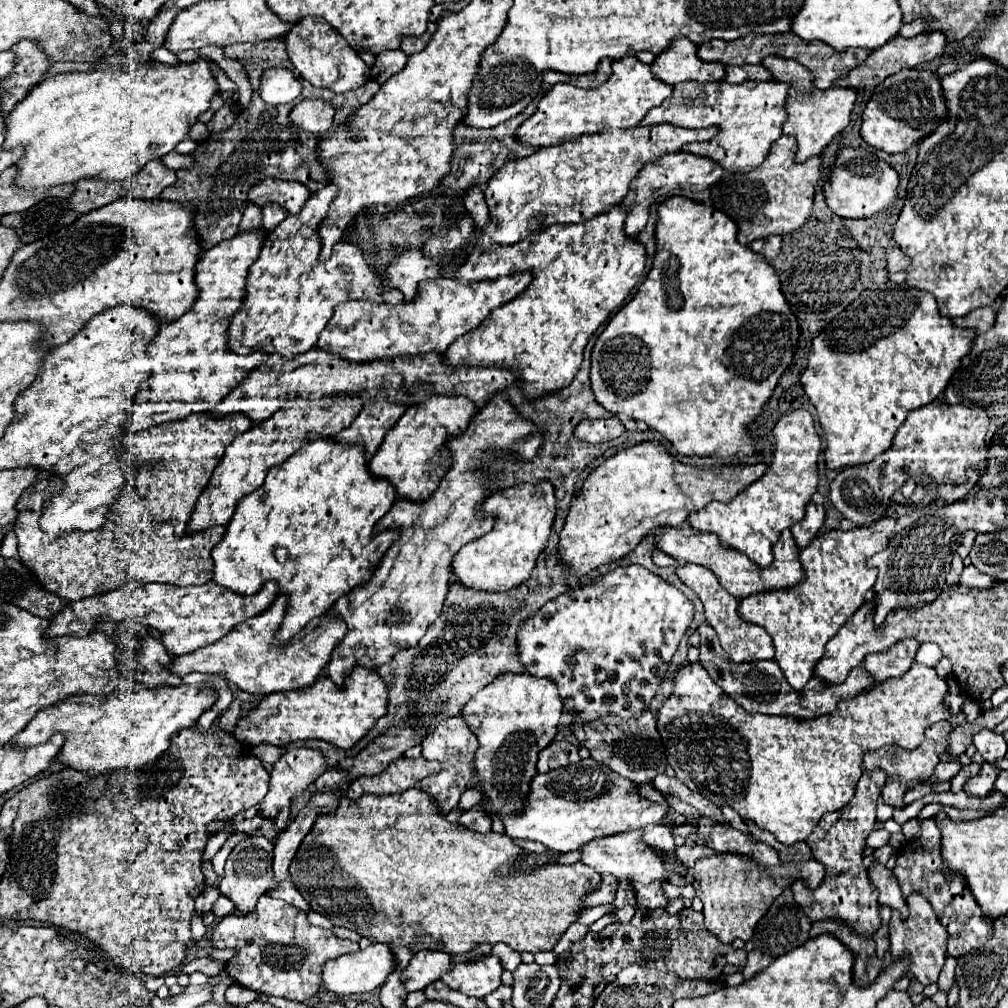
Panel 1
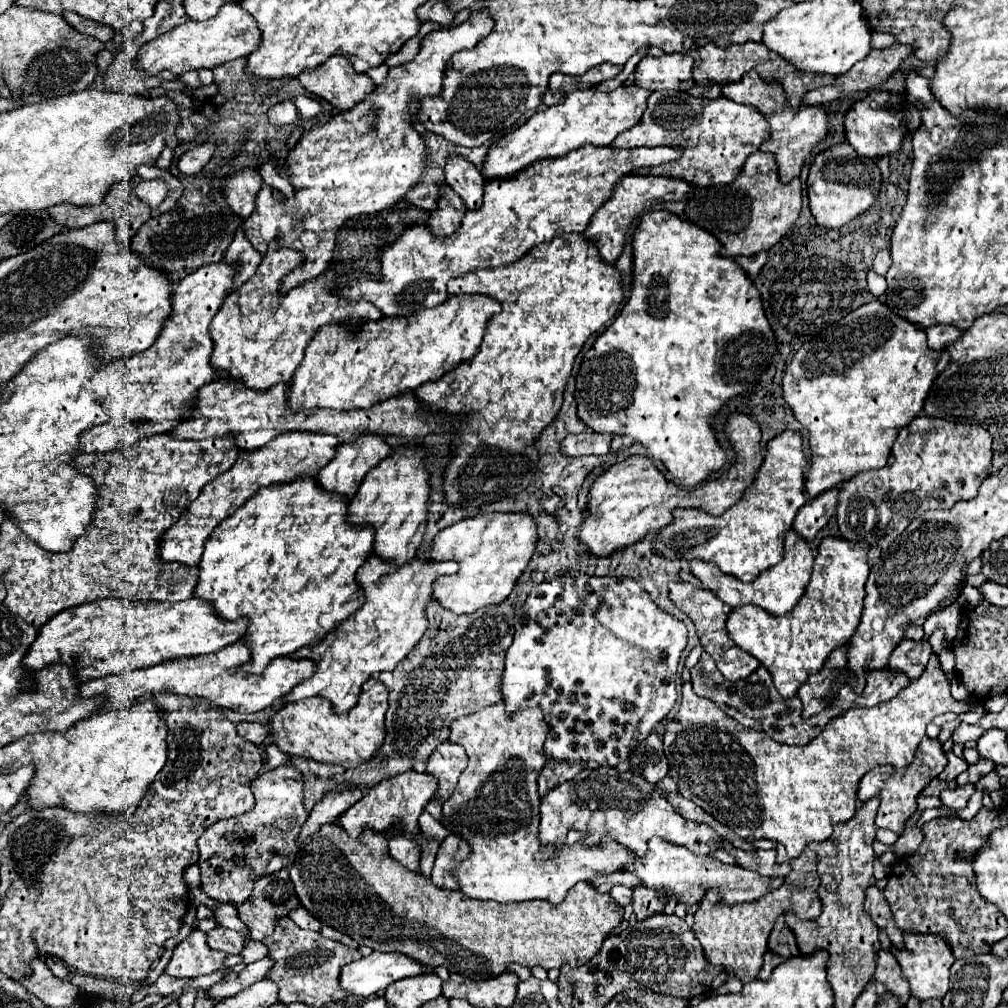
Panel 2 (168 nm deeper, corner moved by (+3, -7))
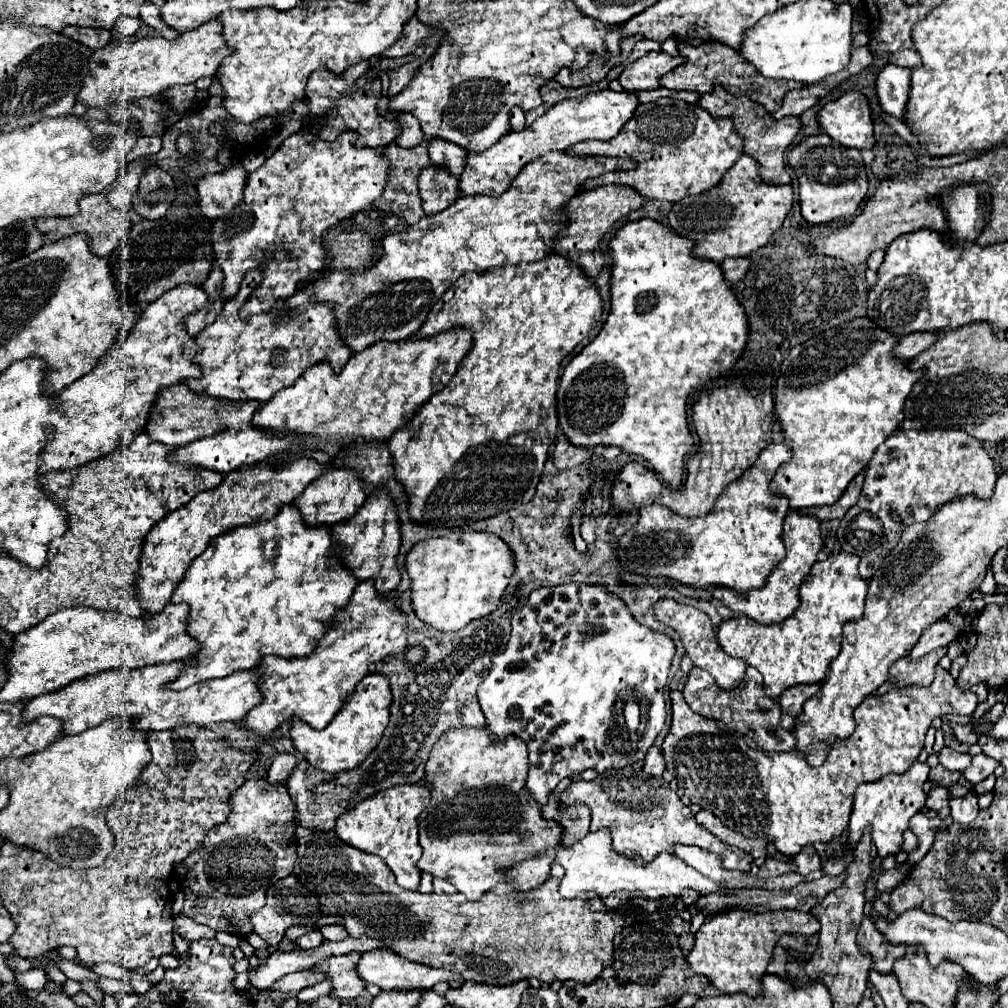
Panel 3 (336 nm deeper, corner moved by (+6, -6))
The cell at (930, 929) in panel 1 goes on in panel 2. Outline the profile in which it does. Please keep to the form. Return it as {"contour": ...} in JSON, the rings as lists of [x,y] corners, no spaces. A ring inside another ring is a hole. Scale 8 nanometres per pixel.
{"contour":[[[904,931],[904,947],[896,949],[892,947],[894,957],[898,959],[902,967],[902,975],[910,983],[912,995],[918,999],[942,999],[948,993],[948,969],[954,963],[954,955],[948,947],[948,943],[940,935],[932,933],[914,933],[914,931]]]}

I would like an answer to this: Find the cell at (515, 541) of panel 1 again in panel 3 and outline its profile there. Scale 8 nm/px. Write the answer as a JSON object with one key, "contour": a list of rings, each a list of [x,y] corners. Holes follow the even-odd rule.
{"contour":[[[451,532],[445,538],[415,544],[405,558],[405,568],[411,578],[411,604],[417,618],[435,630],[455,632],[499,606],[515,564],[509,546],[495,534]]]}

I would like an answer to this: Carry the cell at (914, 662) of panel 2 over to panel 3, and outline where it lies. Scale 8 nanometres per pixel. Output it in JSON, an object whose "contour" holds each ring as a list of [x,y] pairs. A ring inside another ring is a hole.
{"contour":[[[939,620],[921,634],[921,638],[913,646],[909,658],[917,660],[917,658],[921,658],[921,656],[925,656],[937,648],[943,648],[943,646],[951,644],[959,634],[961,634],[961,630],[957,626],[953,626],[949,620]]]}

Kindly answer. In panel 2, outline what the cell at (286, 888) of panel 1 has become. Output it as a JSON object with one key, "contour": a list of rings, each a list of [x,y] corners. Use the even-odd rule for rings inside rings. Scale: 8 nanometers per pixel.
{"contour":[[[302,905],[300,907],[296,907],[296,909],[292,909],[292,913],[288,913],[288,917],[298,925],[298,927],[304,927],[304,929],[312,929],[312,931],[320,931],[320,921],[312,915],[312,913],[308,913],[308,909],[304,909]]]}

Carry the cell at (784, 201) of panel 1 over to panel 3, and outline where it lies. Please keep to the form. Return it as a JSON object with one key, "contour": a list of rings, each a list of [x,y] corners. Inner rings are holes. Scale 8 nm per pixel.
{"contour":[[[743,154],[715,188],[675,202],[667,214],[667,226],[675,234],[695,242],[693,256],[719,264],[727,256],[749,256],[753,250],[765,246],[773,232],[781,228],[785,216],[791,210],[791,204],[791,184],[765,184],[759,176],[759,164],[751,156]]]}

